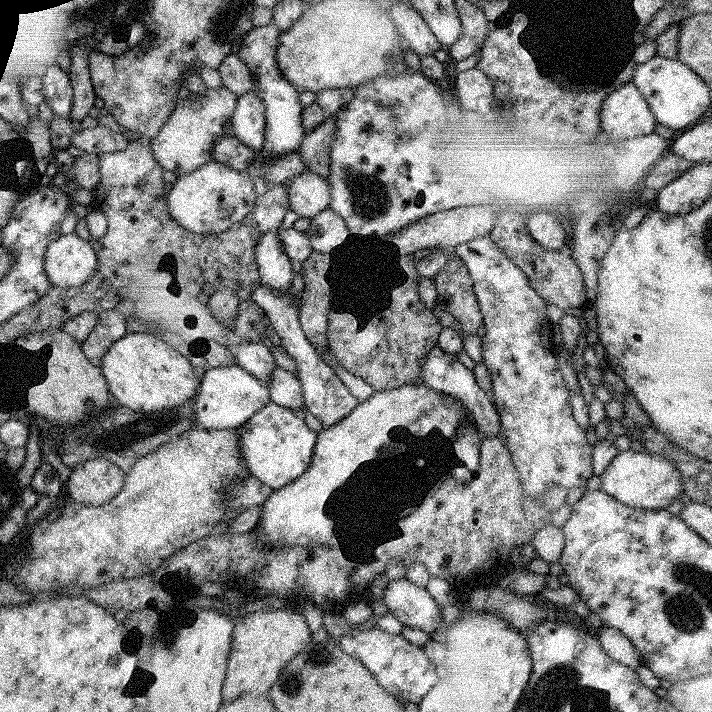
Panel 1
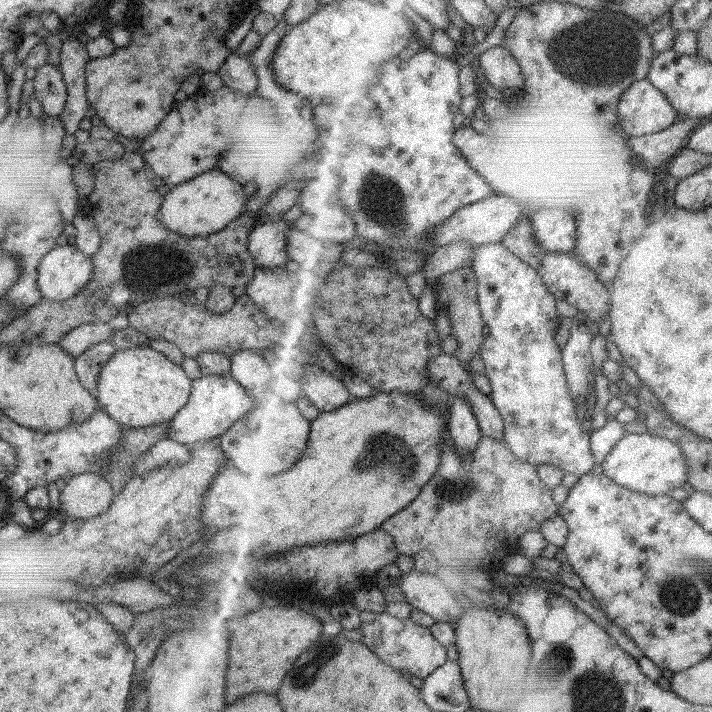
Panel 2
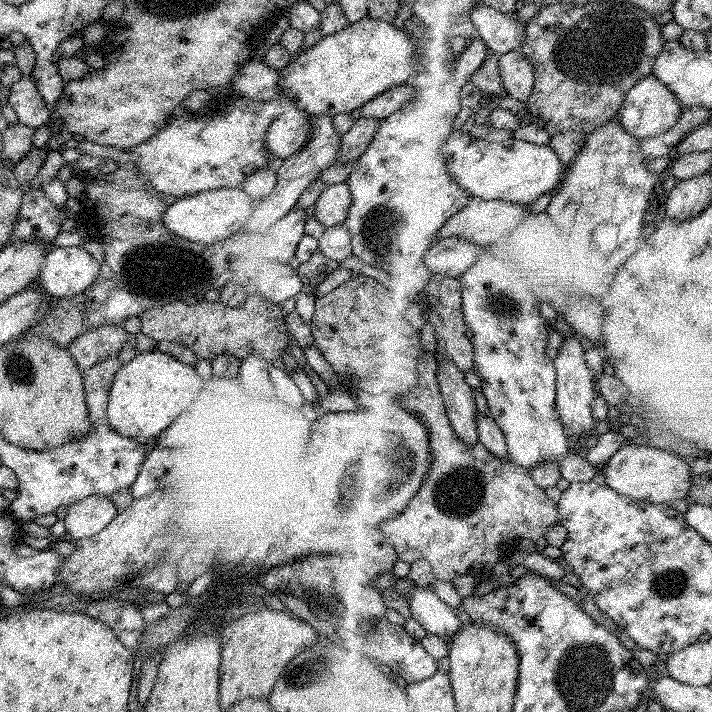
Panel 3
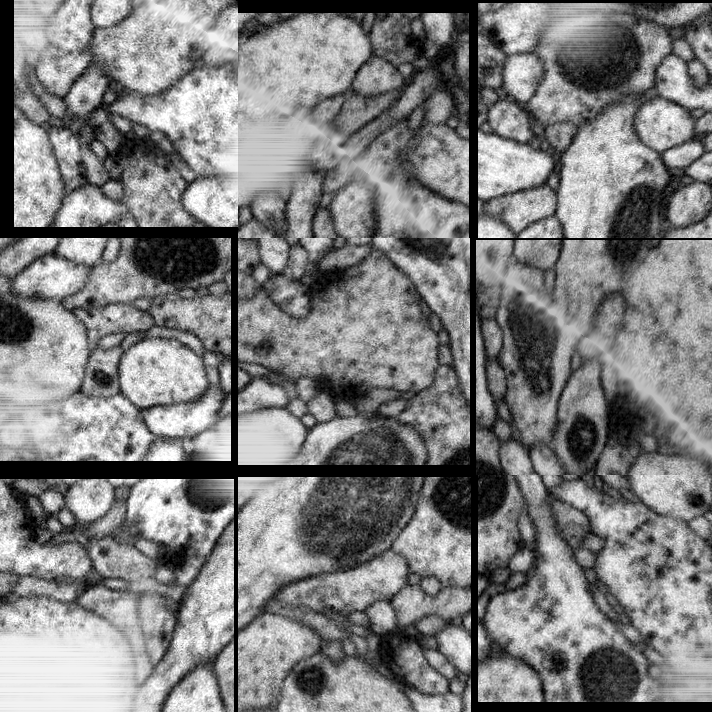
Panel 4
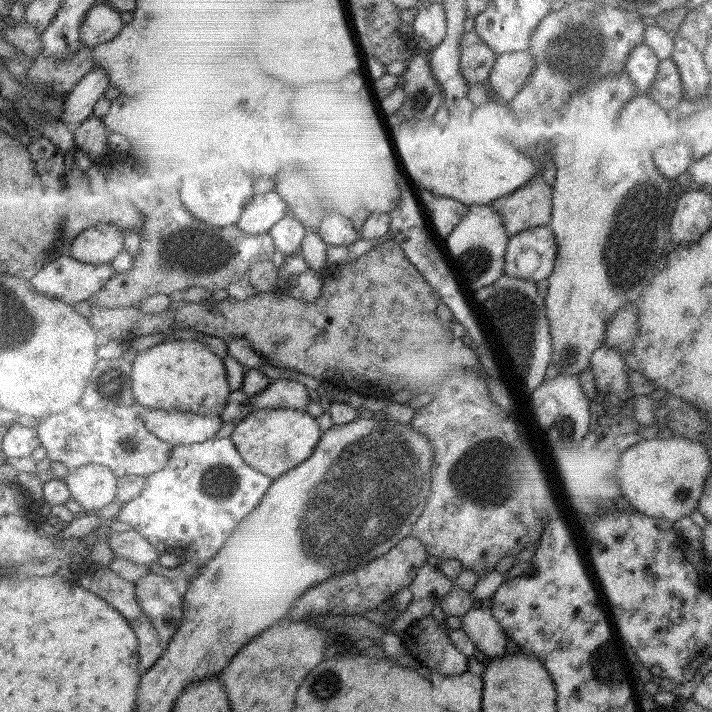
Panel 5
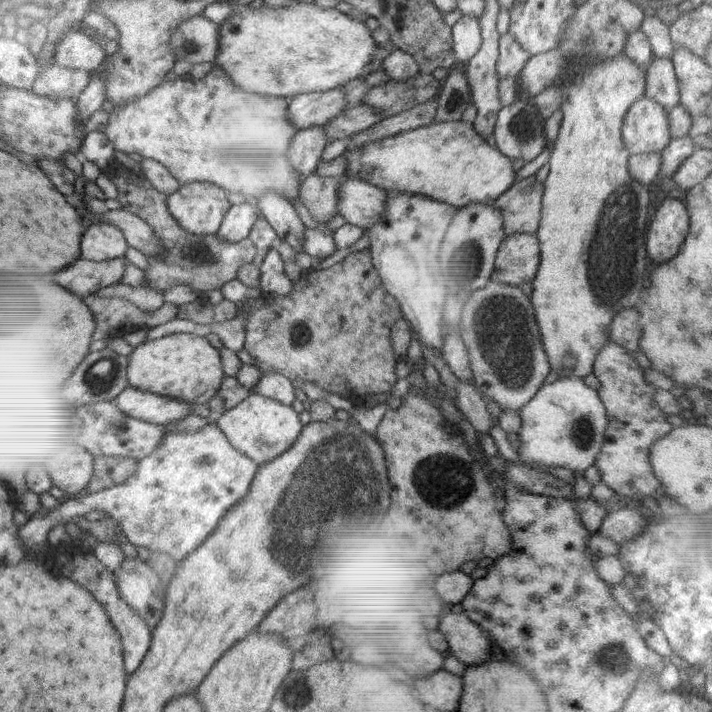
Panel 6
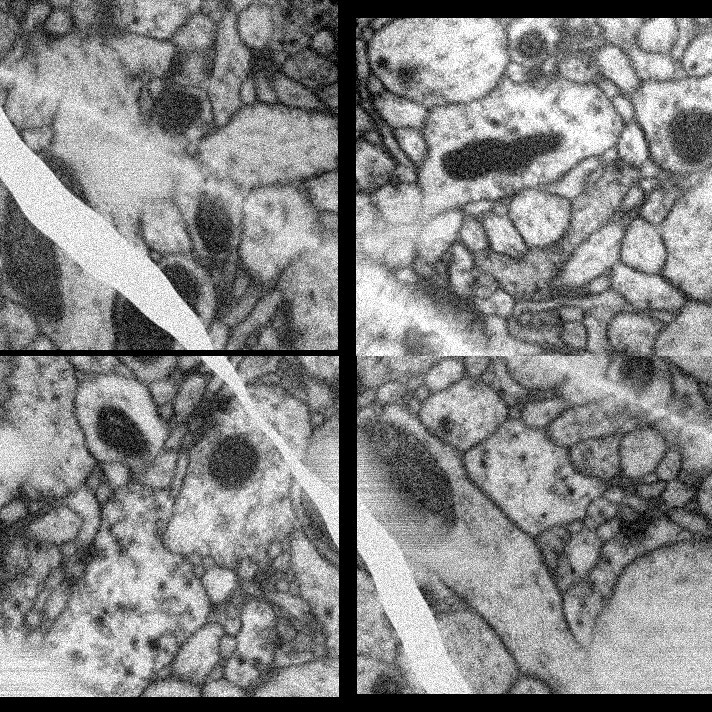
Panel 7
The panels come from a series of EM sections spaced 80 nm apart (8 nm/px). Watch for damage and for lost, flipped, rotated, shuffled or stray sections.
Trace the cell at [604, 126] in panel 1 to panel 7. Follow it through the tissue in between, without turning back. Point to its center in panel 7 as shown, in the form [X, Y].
[30, 105]

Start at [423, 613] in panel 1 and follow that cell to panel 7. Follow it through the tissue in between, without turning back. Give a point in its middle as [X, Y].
[199, 655]

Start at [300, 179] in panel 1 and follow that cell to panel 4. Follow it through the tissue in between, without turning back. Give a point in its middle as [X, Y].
[352, 211]

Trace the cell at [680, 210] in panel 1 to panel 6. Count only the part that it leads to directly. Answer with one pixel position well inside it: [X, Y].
[669, 227]

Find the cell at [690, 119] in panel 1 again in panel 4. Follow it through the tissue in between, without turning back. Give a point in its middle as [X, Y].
[671, 82]

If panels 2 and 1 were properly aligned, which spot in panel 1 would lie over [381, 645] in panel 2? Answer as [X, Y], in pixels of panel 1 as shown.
[371, 662]

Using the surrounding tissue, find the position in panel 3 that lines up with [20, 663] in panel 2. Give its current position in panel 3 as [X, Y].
[25, 677]

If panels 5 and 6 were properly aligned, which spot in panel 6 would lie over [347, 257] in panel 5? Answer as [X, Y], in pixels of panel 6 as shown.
[318, 266]

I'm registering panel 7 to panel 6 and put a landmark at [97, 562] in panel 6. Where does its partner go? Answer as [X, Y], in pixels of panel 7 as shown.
[615, 543]

